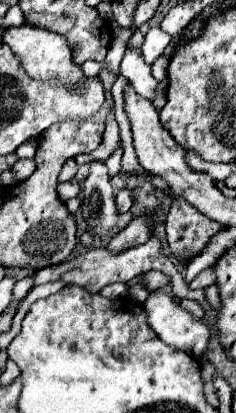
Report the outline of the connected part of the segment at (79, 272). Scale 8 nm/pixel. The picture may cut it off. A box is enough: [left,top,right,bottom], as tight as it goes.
[35,236,211,312]

